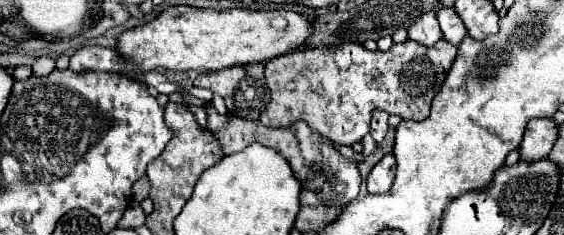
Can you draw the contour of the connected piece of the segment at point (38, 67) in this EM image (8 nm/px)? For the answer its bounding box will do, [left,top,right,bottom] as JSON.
[32,56,56,76]

